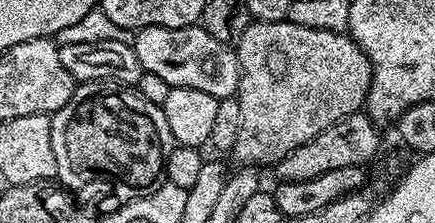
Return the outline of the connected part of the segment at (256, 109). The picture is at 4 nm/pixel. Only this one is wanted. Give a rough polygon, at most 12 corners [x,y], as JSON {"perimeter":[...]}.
{"perimeter":[[251,21],[232,157],[273,167],[359,113],[349,33]]}

